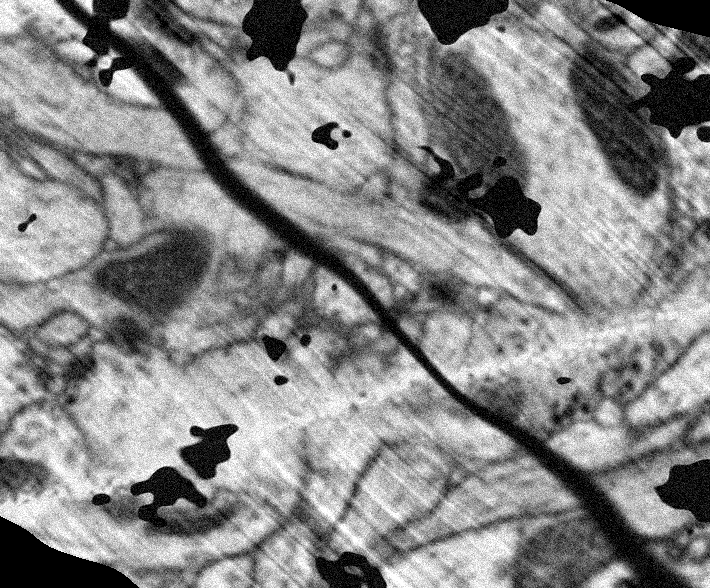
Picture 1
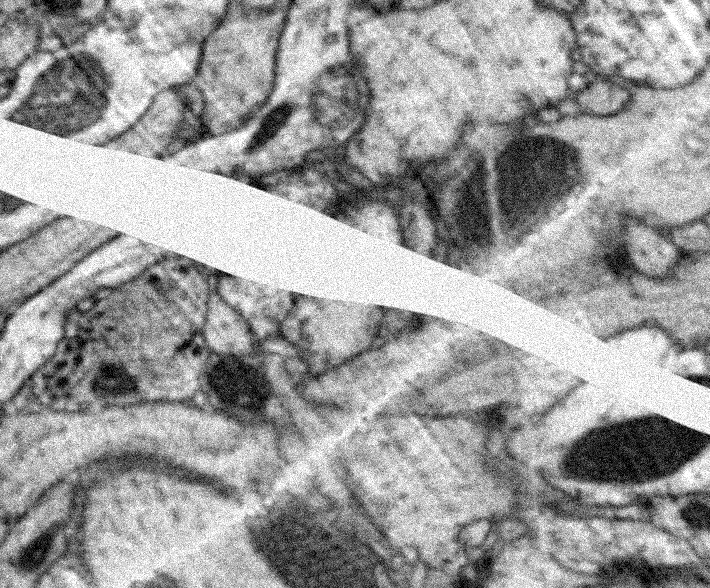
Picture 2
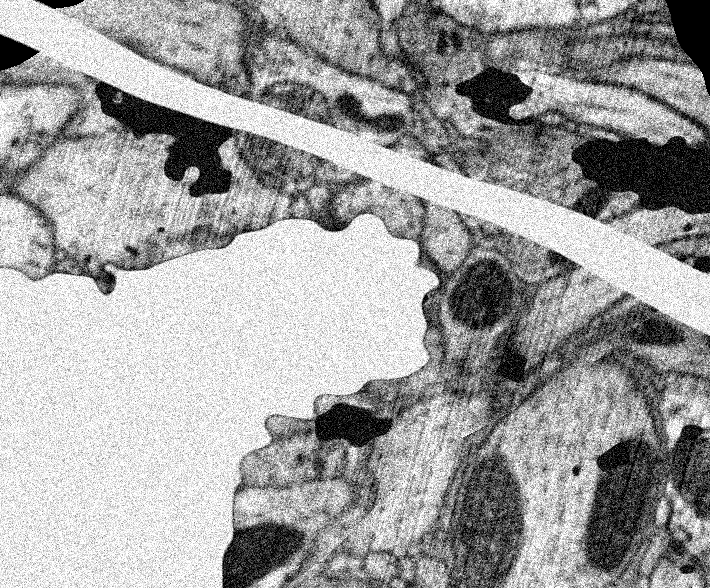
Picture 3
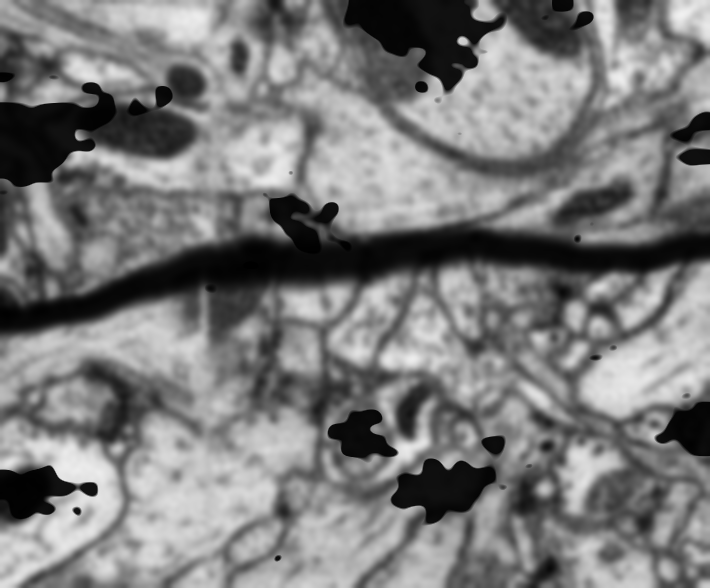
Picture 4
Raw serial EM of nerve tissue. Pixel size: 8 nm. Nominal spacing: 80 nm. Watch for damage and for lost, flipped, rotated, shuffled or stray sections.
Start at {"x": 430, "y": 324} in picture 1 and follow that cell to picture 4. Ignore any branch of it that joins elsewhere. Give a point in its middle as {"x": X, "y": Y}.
{"x": 458, "y": 286}

